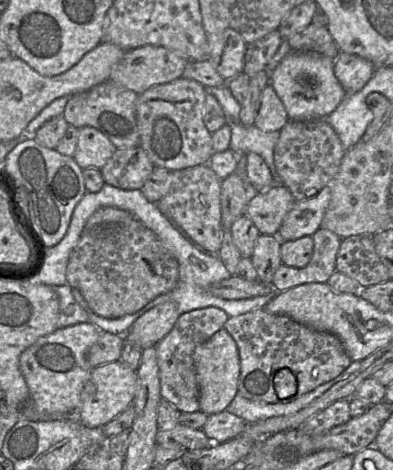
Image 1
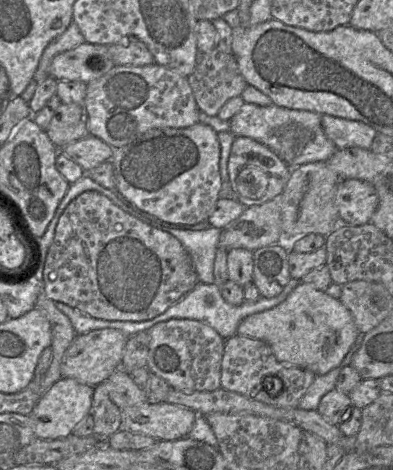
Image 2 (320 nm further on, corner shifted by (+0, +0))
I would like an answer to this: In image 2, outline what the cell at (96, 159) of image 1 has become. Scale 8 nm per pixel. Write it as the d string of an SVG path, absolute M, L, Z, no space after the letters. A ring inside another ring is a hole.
M61 103L53 113L46 134L57 148L84 139L89 136L86 117L82 105Z

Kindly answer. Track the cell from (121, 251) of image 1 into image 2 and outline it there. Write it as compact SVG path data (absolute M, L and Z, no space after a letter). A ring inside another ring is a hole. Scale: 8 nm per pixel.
M86 191L73 199L62 213L46 256L42 292L61 302L109 321L151 320L179 302L199 283L191 256L172 234L128 214L97 191Z

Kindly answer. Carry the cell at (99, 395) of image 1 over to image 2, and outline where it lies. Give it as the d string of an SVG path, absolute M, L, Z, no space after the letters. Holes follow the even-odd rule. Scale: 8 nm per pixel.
M61 378L46 391L29 415L36 439L55 440L68 437L91 412L94 388L72 378Z

